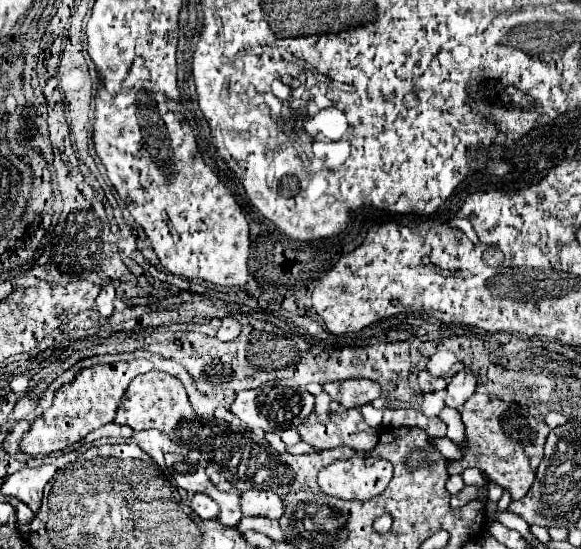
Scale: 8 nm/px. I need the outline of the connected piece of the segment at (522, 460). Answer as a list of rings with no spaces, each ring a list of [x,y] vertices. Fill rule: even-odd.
[[[476,392],[468,402],[464,402],[464,408],[462,408],[462,422],[466,426],[466,436],[468,436],[468,448],[464,450],[464,458],[454,462],[458,464],[458,472],[454,470],[454,474],[460,474],[462,470],[466,468],[480,468],[488,478],[492,478],[494,482],[498,482],[502,488],[508,488],[510,494],[512,494],[512,500],[520,500],[532,486],[534,482],[534,468],[530,466],[530,454],[542,454],[544,450],[544,440],[550,432],[550,428],[538,420],[538,418],[532,418],[528,414],[528,410],[524,406],[510,406],[510,402],[504,402],[504,400],[498,400],[498,398],[490,398],[488,394],[480,394]]]

